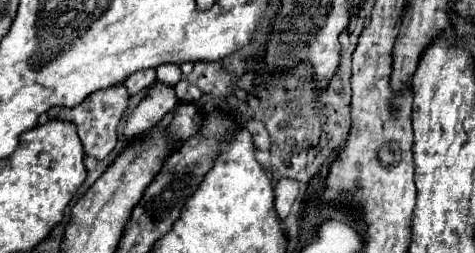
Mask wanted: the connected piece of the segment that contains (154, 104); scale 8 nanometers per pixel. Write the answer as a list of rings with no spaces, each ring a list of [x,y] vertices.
[[[156,81],[148,95],[140,101],[140,105],[132,111],[128,123],[126,123],[126,137],[132,141],[136,137],[142,137],[150,127],[154,127],[174,105],[178,103],[178,97],[174,93],[174,87]]]

